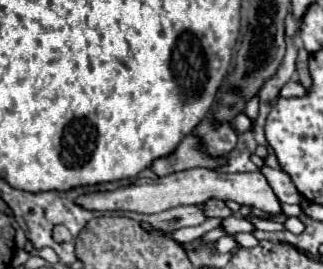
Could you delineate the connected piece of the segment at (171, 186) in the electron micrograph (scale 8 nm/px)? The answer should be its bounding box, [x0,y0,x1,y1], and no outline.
[75,168,281,214]

